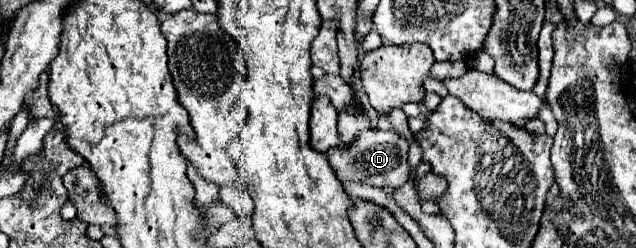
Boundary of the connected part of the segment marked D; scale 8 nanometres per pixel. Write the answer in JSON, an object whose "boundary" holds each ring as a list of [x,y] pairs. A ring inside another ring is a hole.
{"boundary":[[[368,129],[364,131],[352,147],[348,149],[330,149],[328,163],[332,165],[334,173],[340,181],[360,181],[372,187],[402,187],[410,179],[410,165],[408,165],[408,141],[400,137],[396,131],[380,131],[380,129]]]}

